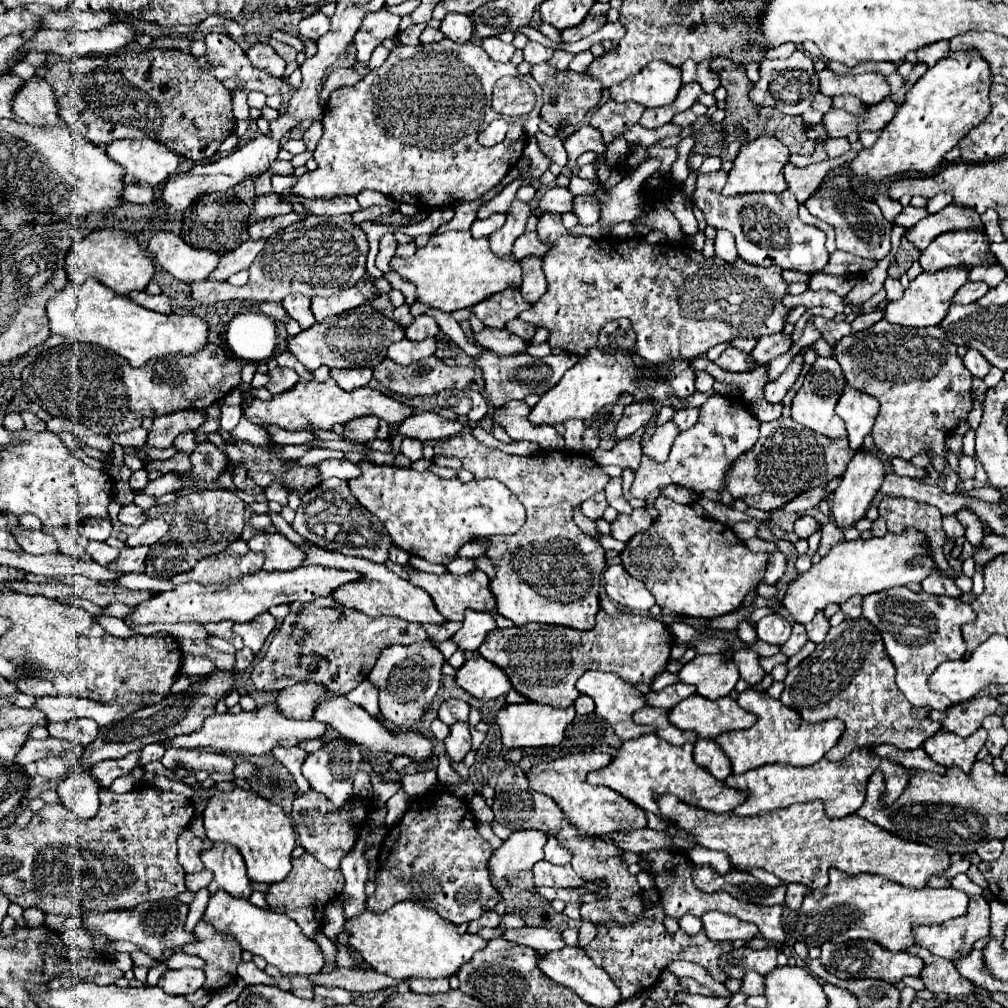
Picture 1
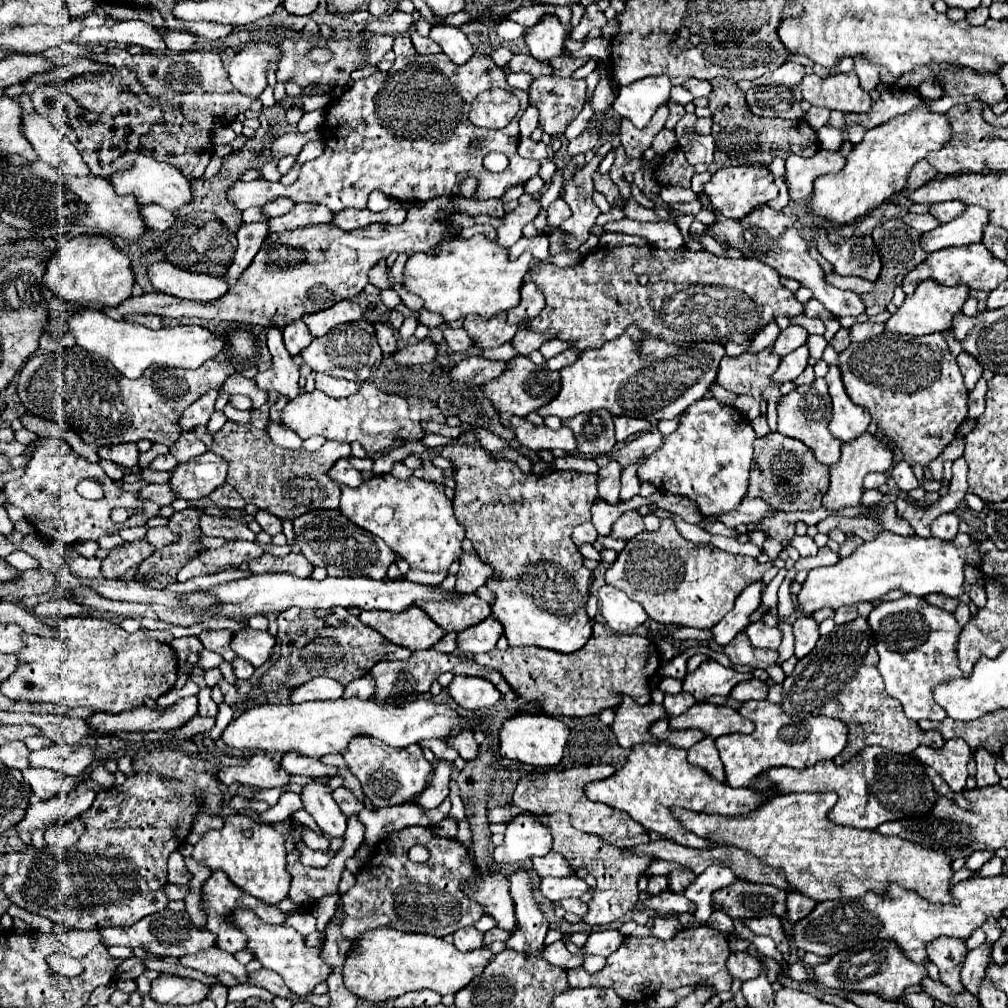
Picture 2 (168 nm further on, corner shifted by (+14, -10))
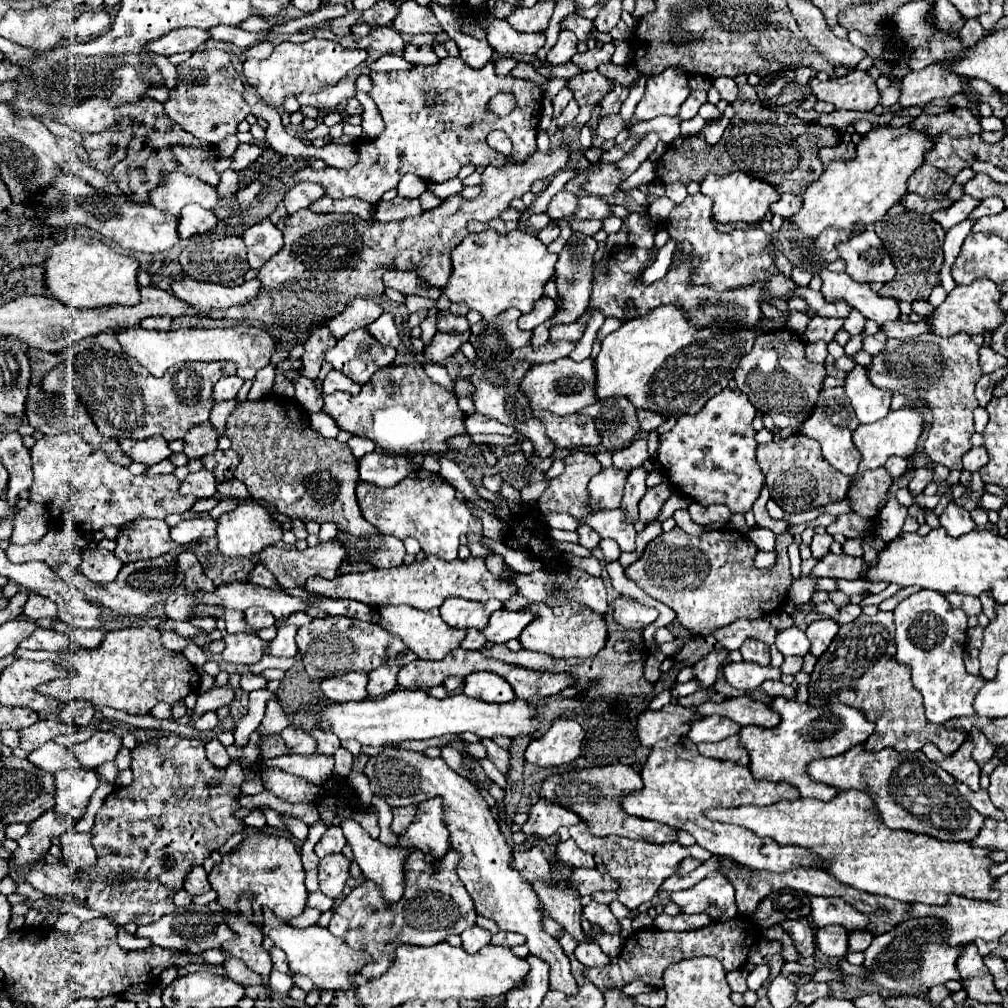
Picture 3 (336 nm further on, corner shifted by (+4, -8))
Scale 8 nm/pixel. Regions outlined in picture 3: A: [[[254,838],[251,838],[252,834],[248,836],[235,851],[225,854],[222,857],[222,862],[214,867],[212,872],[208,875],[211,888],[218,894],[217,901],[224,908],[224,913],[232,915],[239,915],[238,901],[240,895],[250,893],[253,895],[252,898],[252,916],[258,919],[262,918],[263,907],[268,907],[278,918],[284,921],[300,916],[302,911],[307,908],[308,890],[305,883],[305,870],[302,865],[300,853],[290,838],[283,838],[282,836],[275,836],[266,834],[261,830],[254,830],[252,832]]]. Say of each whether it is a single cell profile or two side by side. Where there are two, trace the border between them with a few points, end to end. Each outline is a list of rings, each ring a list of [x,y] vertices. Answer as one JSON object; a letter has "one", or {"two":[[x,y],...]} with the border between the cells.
{"A":"one"}

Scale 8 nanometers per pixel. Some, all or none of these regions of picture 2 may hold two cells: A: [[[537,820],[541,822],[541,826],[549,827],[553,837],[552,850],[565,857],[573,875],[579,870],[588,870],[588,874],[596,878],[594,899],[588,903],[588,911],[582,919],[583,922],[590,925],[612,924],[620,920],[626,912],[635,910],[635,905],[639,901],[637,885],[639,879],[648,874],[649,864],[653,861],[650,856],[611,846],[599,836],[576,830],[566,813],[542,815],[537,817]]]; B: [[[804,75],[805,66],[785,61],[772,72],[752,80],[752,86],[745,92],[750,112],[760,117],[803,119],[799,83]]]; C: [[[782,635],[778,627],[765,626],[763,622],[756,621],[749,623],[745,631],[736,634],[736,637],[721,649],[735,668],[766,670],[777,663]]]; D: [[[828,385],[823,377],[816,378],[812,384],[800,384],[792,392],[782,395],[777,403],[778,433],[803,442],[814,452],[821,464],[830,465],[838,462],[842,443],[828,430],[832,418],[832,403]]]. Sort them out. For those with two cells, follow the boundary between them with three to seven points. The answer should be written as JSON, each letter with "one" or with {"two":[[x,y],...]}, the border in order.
{"A":"one","B":"one","C":{"two":[[745,631],[752,646],[772,648],[776,651]]},"D":"one"}

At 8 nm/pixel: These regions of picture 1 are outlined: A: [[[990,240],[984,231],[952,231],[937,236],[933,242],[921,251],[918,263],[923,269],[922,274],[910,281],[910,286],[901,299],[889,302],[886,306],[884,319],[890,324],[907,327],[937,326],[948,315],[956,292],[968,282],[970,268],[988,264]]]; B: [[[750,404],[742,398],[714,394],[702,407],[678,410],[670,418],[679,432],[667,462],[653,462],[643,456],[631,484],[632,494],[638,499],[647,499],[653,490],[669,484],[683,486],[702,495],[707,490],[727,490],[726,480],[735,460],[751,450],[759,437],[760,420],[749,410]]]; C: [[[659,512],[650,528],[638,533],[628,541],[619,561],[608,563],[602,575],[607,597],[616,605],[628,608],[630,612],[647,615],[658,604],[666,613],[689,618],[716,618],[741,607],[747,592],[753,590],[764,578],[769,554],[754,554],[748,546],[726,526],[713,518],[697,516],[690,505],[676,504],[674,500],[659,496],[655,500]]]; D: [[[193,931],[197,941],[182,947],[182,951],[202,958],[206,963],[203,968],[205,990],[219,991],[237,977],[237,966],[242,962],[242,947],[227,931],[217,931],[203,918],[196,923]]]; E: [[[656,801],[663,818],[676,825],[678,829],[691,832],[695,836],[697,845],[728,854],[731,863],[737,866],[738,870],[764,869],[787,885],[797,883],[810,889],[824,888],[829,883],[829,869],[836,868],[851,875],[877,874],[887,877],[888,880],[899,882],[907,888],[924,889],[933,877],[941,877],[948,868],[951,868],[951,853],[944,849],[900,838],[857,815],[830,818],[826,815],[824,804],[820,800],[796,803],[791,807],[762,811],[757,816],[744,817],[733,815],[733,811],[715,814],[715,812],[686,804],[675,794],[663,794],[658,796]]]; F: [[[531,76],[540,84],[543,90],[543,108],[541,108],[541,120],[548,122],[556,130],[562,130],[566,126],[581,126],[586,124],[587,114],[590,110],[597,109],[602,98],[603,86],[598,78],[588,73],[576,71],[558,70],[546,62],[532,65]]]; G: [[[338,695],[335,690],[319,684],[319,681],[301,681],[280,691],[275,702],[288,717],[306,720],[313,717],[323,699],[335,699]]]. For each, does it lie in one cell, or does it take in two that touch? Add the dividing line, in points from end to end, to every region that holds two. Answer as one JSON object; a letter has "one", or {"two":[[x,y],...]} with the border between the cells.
{"A":{"two":[[969,269],[966,266],[955,266],[930,274],[922,271]]},"B":{"two":[[699,408],[695,422],[687,429],[679,432]]},"C":{"two":[[619,560],[621,565],[643,584],[656,603]]},"D":"one","E":"one","F":"one","G":"one"}

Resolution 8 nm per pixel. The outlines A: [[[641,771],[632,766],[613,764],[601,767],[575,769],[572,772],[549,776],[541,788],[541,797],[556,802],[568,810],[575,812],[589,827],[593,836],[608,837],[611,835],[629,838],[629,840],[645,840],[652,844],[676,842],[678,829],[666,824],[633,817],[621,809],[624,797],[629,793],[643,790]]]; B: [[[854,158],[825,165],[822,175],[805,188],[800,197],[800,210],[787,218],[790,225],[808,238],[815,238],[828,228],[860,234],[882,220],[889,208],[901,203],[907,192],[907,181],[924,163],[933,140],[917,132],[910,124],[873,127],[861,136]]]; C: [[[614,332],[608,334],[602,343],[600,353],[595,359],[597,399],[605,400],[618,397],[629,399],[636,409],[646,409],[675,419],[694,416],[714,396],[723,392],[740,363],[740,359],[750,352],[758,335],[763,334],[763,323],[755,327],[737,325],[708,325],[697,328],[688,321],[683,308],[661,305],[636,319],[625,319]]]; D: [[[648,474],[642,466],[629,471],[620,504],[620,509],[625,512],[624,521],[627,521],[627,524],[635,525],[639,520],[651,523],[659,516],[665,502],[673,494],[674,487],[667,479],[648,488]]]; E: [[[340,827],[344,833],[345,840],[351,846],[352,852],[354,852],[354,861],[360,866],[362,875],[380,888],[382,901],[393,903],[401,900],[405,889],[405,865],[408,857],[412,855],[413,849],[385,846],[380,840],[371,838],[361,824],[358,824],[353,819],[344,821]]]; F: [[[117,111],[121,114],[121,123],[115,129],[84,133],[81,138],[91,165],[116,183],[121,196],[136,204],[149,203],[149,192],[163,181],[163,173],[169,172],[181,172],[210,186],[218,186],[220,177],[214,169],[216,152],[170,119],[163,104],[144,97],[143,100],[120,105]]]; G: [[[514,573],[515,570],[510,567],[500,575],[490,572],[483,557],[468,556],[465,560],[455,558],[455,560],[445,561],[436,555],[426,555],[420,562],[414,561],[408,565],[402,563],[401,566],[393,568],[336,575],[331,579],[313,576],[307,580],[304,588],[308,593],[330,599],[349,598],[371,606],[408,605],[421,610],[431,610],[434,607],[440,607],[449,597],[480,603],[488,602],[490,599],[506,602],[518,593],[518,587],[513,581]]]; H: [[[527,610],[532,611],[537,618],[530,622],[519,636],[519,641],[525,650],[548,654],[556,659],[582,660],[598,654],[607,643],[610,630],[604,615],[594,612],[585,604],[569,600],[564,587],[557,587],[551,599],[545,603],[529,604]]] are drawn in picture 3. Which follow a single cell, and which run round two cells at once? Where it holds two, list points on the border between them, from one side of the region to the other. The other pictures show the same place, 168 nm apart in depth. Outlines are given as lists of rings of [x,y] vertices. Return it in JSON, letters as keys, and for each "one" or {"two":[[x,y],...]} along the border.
{"A":"one","B":"one","C":"one","D":{"two":[[647,487],[638,503],[639,519]]},"E":"one","F":"one","G":"one","H":"one"}

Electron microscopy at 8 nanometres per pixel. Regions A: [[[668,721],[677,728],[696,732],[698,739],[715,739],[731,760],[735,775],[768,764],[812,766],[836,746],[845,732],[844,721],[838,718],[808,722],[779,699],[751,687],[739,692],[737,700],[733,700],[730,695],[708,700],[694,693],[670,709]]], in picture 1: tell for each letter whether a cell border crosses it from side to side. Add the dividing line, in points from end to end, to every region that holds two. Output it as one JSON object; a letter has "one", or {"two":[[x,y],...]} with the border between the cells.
{"A":{"two":[[737,700],[737,703],[749,710],[756,720],[747,728],[724,731],[714,738]]}}

